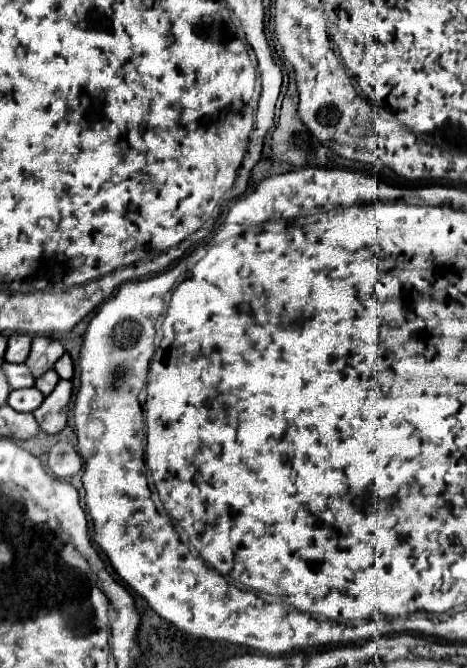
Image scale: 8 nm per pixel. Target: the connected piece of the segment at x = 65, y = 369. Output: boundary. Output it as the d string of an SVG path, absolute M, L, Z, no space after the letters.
M64 353L64 355L56 361L54 369L56 369L56 373L60 375L60 379L72 379L72 377L74 377L74 365L72 365L72 359L70 359L68 353Z

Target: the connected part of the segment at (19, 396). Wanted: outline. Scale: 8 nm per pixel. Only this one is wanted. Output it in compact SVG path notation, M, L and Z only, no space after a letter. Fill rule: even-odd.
M36 387L16 389L16 391L12 391L10 397L8 397L8 405L10 405L14 411L34 411L42 401L44 401L44 395L42 395Z

